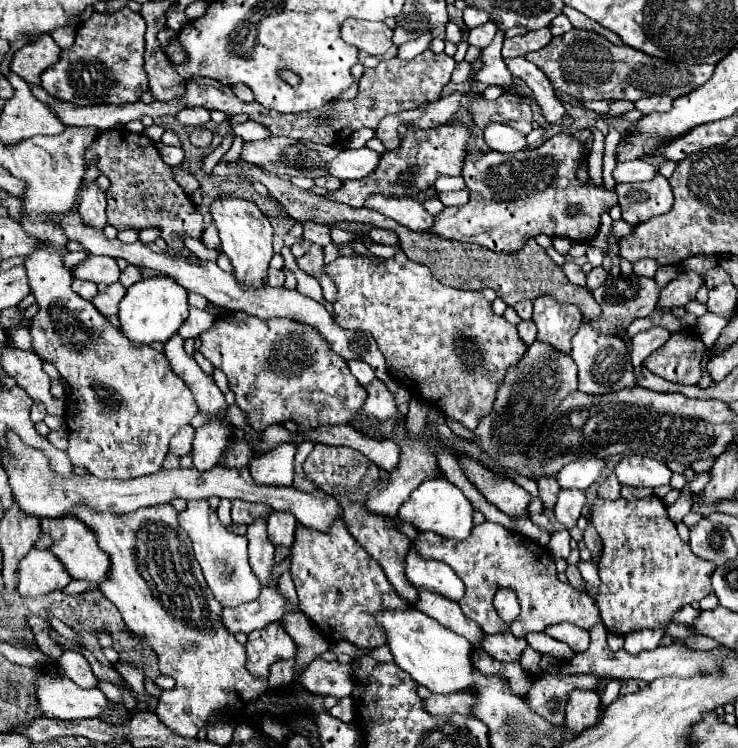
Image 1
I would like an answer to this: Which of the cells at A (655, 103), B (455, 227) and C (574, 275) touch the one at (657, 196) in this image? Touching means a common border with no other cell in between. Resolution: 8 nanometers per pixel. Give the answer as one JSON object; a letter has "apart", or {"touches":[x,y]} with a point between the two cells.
{"A":"apart","B":{"touches":[616,195]},"C":"apart"}

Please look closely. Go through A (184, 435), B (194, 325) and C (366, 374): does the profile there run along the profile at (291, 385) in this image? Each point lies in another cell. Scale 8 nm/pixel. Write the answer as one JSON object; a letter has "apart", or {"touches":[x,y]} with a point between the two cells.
{"A":"apart","B":{"touches":[210,328]},"C":{"touches":[353,375]}}

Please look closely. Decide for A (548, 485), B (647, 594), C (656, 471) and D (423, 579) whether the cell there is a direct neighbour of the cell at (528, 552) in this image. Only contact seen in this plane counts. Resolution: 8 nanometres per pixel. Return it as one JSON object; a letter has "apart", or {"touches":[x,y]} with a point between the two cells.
{"A":"apart","B":{"touches":[597,608]},"C":"apart","D":{"touches":[444,563]}}

